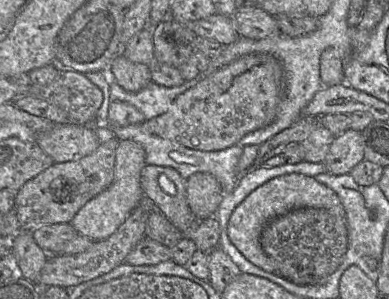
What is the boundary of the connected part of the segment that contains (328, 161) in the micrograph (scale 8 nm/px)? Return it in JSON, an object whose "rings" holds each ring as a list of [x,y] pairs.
{"rings":[[[348,129],[336,136],[331,143],[324,164],[327,172],[333,175],[349,174],[354,166],[364,159],[362,133]]]}

